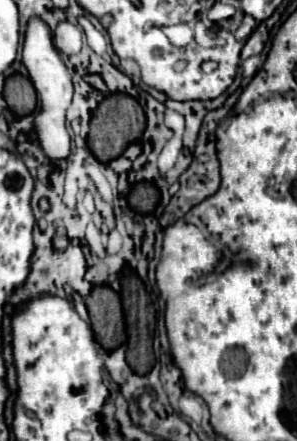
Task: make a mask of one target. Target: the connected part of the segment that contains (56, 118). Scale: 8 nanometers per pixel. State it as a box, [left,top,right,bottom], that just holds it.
[23,17,73,161]

